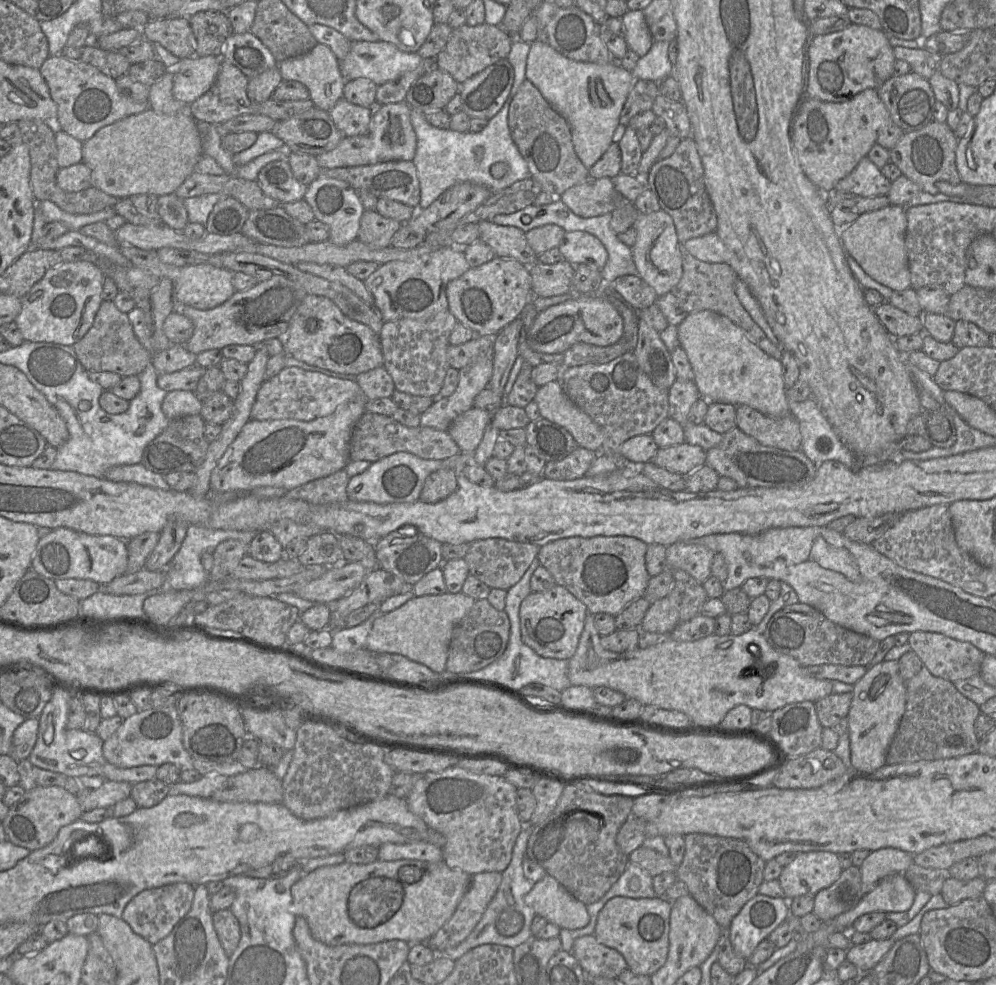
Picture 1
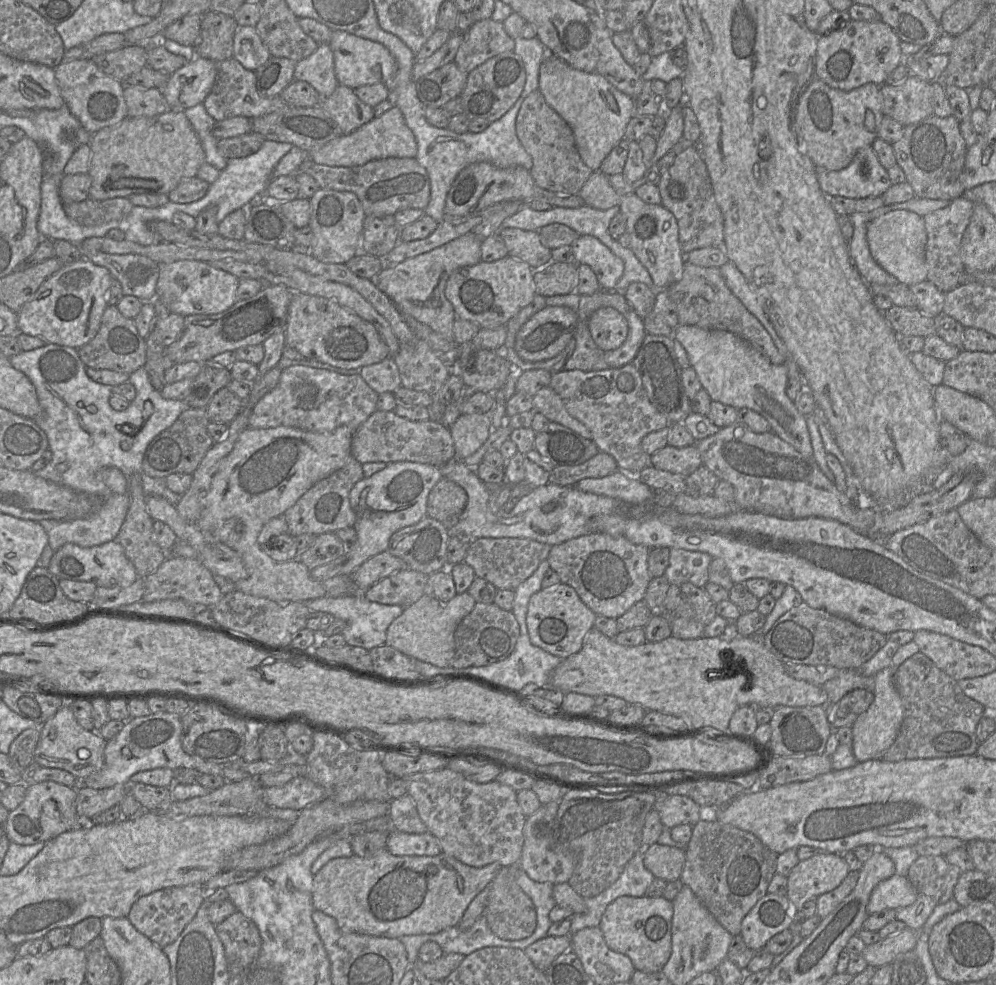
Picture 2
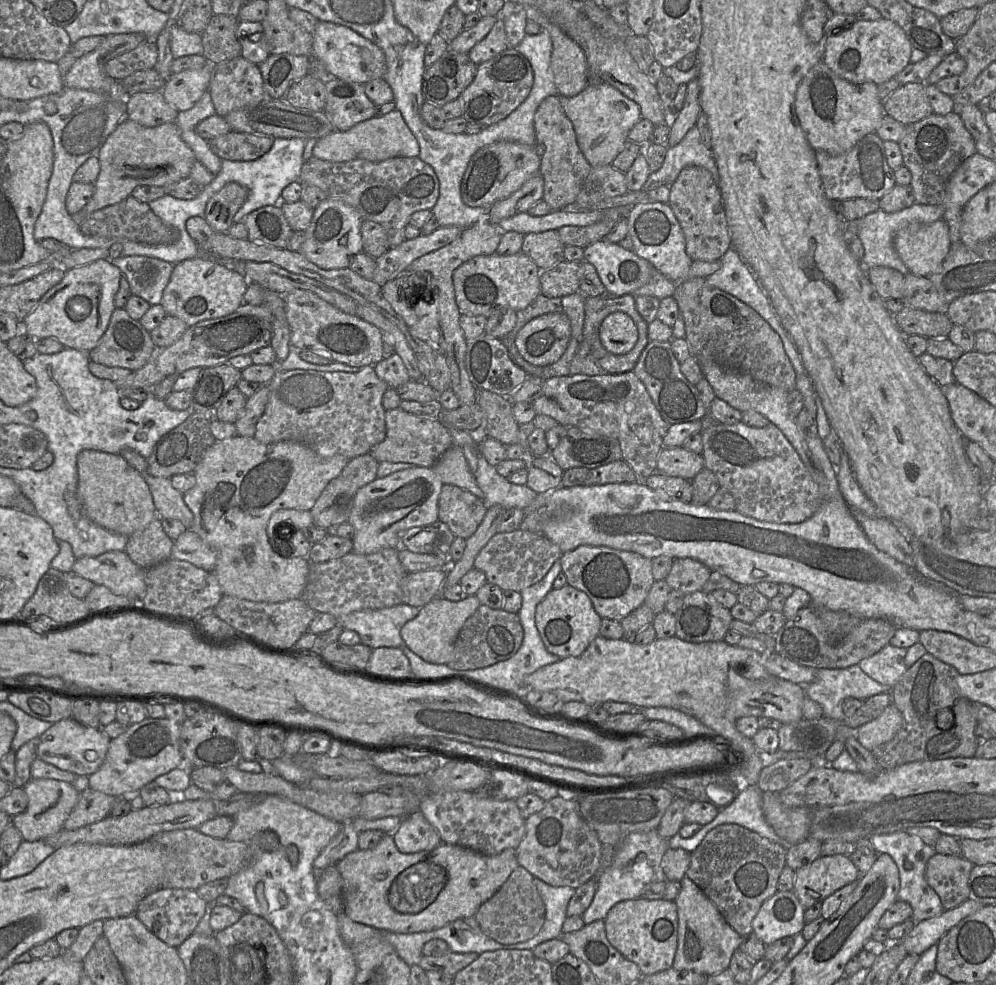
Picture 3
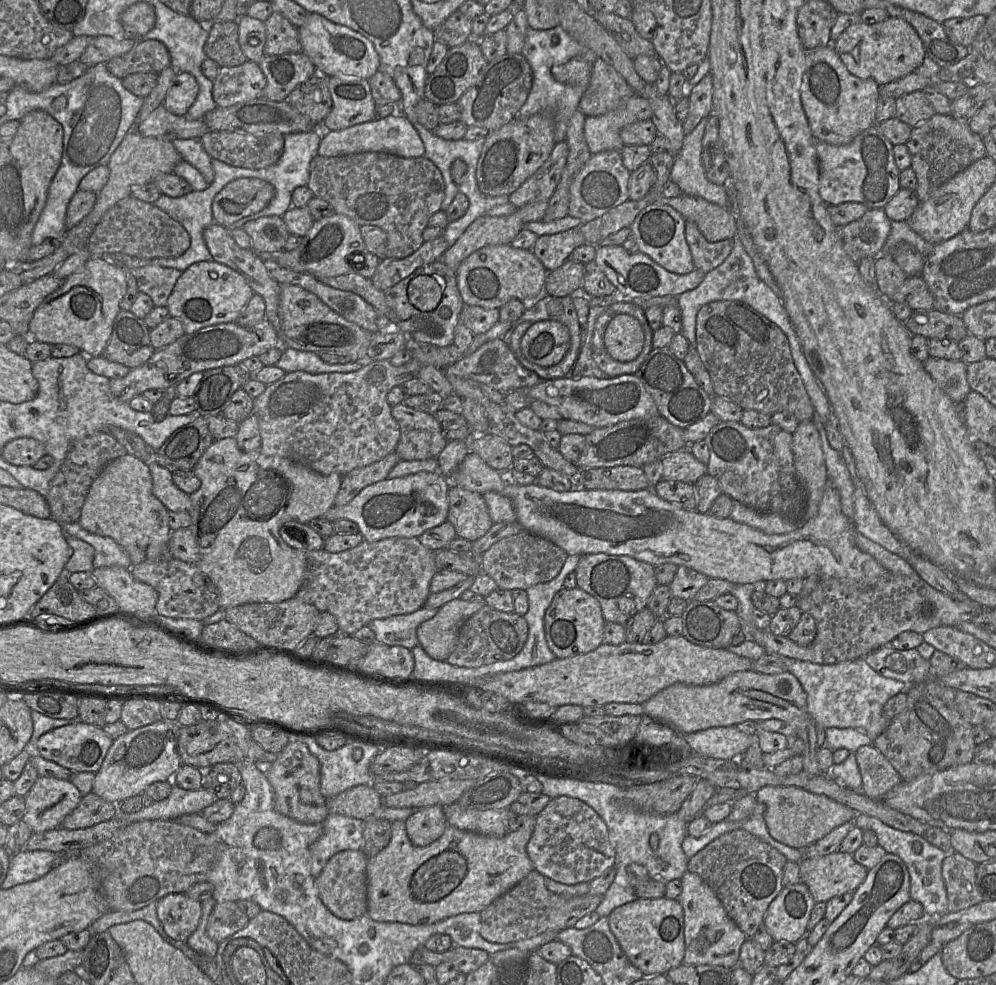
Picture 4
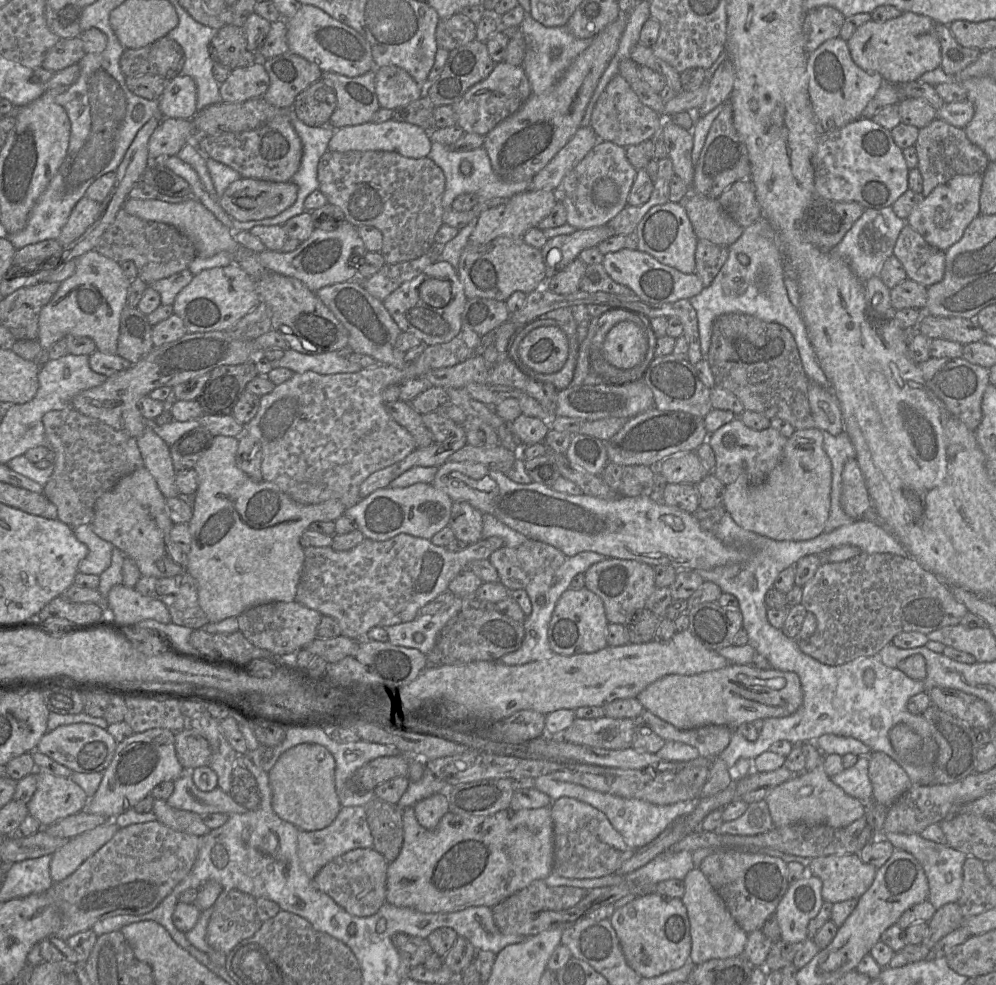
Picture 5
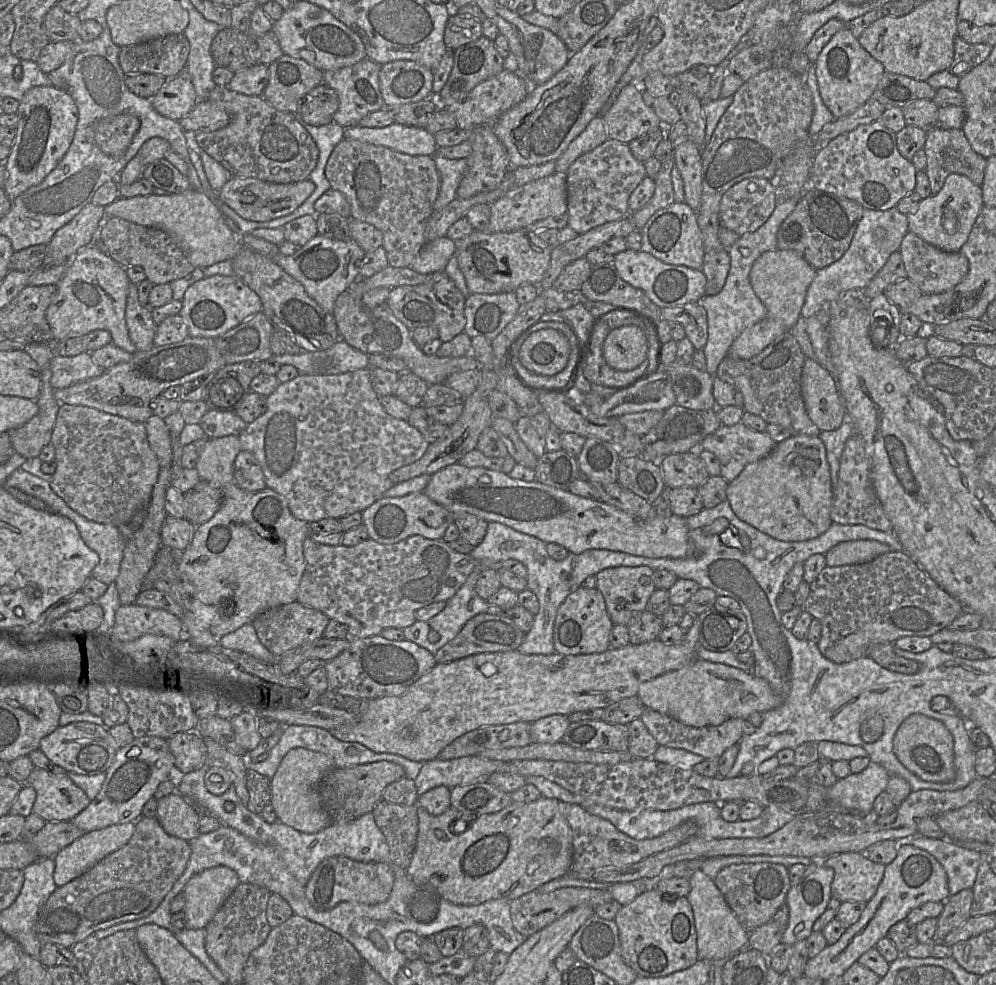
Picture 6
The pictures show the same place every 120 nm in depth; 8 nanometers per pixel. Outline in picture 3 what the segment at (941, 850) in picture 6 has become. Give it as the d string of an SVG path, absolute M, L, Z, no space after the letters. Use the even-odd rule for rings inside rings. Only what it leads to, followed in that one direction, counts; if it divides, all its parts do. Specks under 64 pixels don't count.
M904 831L889 834L875 834L870 837L877 854L888 854L895 861L900 878L898 900L907 902L913 909L911 920L915 925L921 921L940 916L944 910L937 893L925 879L927 861L937 852L925 844L919 837L911 836Z

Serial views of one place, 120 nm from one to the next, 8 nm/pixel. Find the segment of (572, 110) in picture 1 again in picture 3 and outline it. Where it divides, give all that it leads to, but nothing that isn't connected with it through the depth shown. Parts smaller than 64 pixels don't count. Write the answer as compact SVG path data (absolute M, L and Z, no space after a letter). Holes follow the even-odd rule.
M590 81L576 96L566 97L559 94L557 97L573 124L579 148L592 168L610 165L623 150L629 131L642 118L636 102L602 81Z

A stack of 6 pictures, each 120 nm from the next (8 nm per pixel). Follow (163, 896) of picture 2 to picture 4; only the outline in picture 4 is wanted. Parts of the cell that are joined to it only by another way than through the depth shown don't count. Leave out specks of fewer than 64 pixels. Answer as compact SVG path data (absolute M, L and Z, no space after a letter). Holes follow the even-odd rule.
M173 893L156 902L156 911L165 933L176 941L184 942L200 923L202 903L186 893Z

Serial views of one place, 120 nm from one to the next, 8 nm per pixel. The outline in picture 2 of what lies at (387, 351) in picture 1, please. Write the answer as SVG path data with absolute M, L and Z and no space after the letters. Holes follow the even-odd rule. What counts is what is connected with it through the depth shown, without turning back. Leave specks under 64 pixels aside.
M418 339L414 347L400 344L393 359L399 370L402 387L427 392L433 397L438 395L452 372L422 339Z

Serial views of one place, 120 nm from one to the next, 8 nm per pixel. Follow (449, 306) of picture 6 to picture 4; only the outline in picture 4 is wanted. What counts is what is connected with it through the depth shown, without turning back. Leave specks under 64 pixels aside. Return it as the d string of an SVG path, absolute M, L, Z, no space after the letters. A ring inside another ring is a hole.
M440 259L415 270L408 277L402 279L394 286L384 291L386 303L396 316L396 329L406 336L414 339L419 344L431 344L438 347L446 347L453 344L455 327L460 321L460 315L464 308L464 302L459 292L456 272L450 269ZM437 274L445 282L445 288L439 305L432 311L423 312L416 309L409 301L407 288L412 279L421 275Z

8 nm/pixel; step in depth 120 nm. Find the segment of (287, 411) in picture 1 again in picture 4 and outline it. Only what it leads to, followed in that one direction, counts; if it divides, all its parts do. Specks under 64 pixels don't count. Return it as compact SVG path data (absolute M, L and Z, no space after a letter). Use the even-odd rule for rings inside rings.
M497 322L487 332L474 335L466 352L460 352L454 344L438 347L419 344L412 339L407 340L406 347L411 359L401 366L393 366L389 360L378 360L349 373L286 373L281 379L267 385L265 391L254 400L253 413L258 419L261 435L260 451L268 456L279 456L302 464L322 475L338 473L344 476L356 468L381 460L394 452L400 439L399 425L387 401L388 392L417 378L424 366L432 365L444 370L486 342L507 339L514 323Z

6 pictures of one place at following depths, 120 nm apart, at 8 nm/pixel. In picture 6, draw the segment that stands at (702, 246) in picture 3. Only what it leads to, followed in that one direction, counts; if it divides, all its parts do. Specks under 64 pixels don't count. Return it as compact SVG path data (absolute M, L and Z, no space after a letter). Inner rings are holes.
M716 249L705 252L701 270L706 277L706 295L716 295L722 290L729 269L730 257L728 249Z

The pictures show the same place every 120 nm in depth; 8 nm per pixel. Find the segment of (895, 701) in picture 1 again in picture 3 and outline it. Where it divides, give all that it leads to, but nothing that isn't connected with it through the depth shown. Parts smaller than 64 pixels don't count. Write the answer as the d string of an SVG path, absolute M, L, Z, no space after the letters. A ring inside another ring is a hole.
M891 703L877 718L857 728L856 739L863 747L872 751L893 739L902 725L903 716L895 704Z

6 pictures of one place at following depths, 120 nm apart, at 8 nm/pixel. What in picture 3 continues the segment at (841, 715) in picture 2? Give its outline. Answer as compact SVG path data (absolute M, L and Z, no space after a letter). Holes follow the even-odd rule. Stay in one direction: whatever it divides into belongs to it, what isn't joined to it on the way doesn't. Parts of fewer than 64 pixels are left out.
M890 692L876 694L866 699L847 698L842 703L844 719L840 724L857 729L877 718L891 703Z

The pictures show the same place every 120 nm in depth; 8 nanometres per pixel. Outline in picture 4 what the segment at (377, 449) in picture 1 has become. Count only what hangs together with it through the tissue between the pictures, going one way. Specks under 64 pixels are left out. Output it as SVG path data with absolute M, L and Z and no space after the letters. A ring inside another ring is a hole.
M404 403L392 406L391 411L400 428L400 439L394 450L400 460L436 458L445 448L448 441L434 415Z

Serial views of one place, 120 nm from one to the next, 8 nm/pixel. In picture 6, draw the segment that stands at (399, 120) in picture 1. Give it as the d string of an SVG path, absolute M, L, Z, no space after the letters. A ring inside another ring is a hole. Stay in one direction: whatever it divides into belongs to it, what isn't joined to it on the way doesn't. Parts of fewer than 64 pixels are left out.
M398 124L386 127L354 125L344 130L344 138L384 146L411 156L434 156L437 145L426 128Z

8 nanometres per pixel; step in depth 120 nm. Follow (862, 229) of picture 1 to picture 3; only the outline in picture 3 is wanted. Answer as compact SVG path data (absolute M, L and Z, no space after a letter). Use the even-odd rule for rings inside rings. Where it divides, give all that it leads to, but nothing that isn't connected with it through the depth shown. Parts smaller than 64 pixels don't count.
M943 219L928 224L910 223L896 232L893 244L909 273L925 277L939 270L949 251L949 228Z

